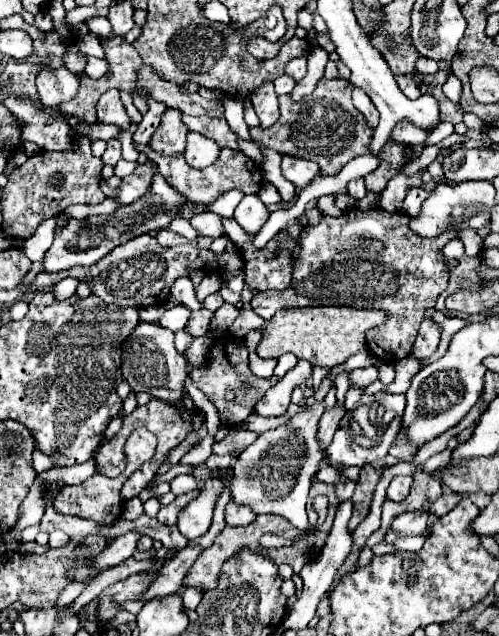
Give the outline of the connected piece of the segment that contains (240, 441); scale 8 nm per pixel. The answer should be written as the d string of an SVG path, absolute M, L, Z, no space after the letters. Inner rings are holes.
M240 427L231 428L226 438L215 442L212 446L212 452L217 455L231 454L235 451L242 452L250 446L257 438L255 432L244 430Z

